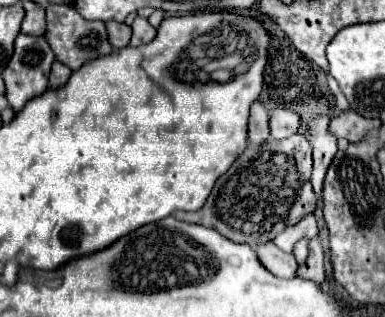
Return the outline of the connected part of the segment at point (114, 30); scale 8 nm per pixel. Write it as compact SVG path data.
M108 22L106 24L106 30L108 30L108 40L112 44L114 50L120 50L124 46L130 44L130 36L132 36L132 28L128 24L122 24L122 22Z

